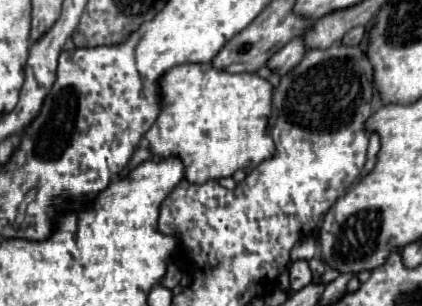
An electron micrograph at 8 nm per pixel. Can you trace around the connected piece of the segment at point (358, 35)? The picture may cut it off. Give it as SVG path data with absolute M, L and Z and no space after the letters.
M356 26L356 28L352 28L352 30L342 38L342 42L344 42L346 46L356 46L356 44L362 42L364 34L366 34L366 28L364 28L364 26Z

